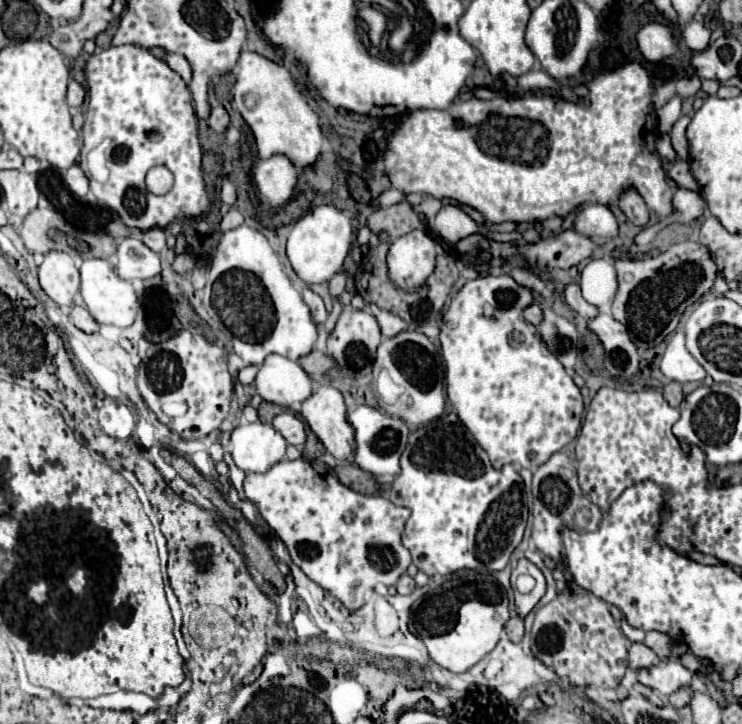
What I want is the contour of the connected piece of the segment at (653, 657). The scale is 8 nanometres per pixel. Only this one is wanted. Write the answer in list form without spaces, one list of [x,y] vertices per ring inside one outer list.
[[[632,643],[628,649],[628,663],[632,669],[640,667],[654,667],[660,665],[660,657],[644,643]]]

